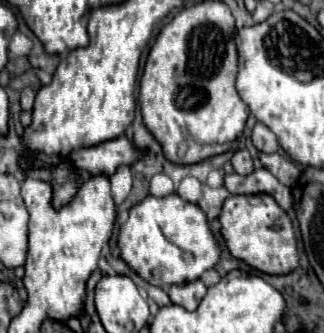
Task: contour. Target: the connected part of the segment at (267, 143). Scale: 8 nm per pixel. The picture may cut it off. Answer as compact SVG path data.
M257 122L253 126L253 132L251 132L251 140L255 144L257 150L261 152L275 152L279 148L279 142L277 142L277 136L261 122Z

